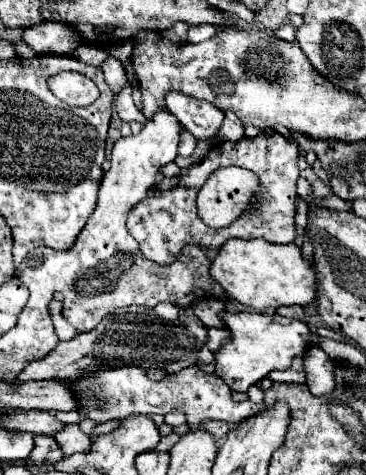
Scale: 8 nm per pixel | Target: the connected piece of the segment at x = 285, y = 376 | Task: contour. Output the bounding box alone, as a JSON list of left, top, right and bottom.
[270,358,306,382]

